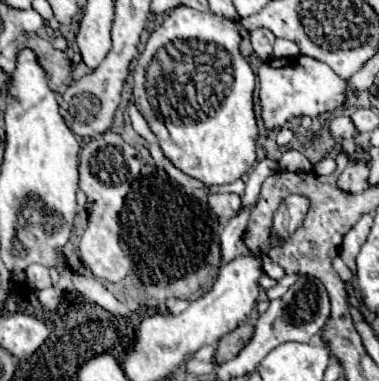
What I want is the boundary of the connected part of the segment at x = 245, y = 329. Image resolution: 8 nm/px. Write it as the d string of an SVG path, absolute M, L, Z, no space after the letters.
M240 324L236 330L232 330L230 334L226 334L220 340L220 344L218 344L218 352L216 352L218 364L228 362L234 356L238 356L238 352L250 342L252 334L254 334L254 326L252 324Z

